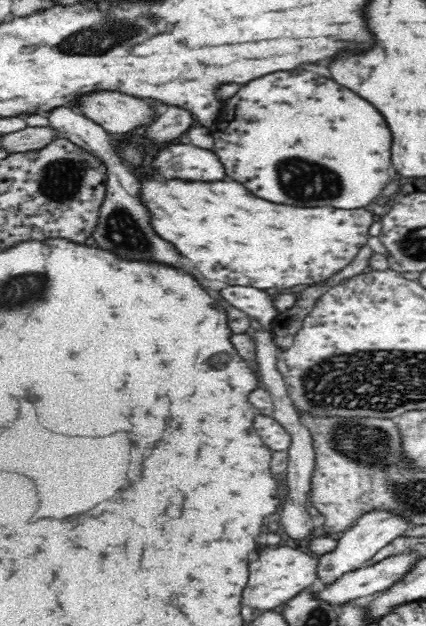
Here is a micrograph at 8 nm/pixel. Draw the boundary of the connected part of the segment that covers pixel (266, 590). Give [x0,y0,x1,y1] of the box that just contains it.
[242,546,319,608]

